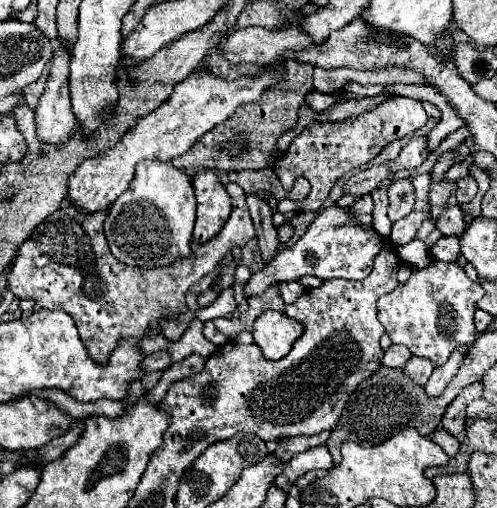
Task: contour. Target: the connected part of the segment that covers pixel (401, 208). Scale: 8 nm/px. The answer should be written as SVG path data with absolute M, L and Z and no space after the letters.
M397 179L389 187L389 219L397 221L409 215L415 205L415 187L409 179Z

